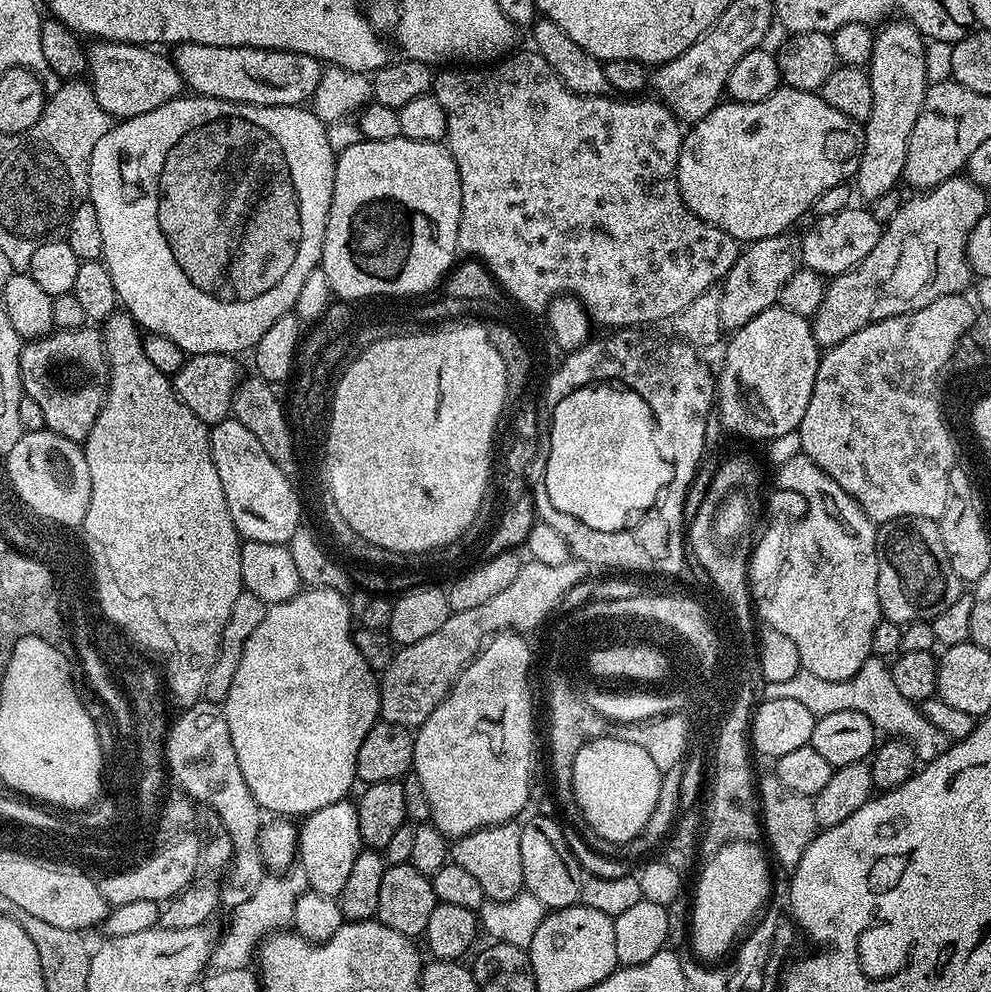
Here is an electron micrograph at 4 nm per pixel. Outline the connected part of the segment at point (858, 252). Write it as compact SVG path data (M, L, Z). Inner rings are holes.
M867 207L828 212L805 234L804 241L799 241L798 256L803 267L812 268L825 278L840 276L858 266L858 262L878 246L881 231L882 224L873 218Z

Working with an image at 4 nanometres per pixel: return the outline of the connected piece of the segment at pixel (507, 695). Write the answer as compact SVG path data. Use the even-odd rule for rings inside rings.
M497 634L480 649L478 655L469 662L468 667L464 669L464 673L457 678L455 684L452 686L452 691L449 692L447 698L445 698L438 707L430 714L430 718L426 718L426 722L421 724L419 728L414 732L414 754L412 755L412 768L414 769L414 775L422 782L422 790L426 790L426 794L430 798L430 806L432 807L432 820L438 830L442 830L442 834L449 838L459 838L470 834L471 832L477 832L479 828L488 828L491 824L507 824L517 819L516 815L523 810L528 804L528 791L532 788L532 743L536 740L536 732L532 729L532 684L528 681L528 671L532 668L532 652L528 649L528 644L523 635L520 634Z

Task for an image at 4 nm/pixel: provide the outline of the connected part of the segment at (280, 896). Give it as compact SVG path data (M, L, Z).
M293 866L286 872L265 875L263 882L254 890L242 906L231 909L228 929L219 933L212 950L211 967L215 970L238 970L247 968L253 963L258 949L269 937L287 929L294 918L294 906L298 906L298 898L309 891L306 870Z

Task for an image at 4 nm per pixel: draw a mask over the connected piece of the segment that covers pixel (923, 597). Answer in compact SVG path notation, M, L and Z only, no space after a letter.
M903 516L879 525L876 530L876 553L878 554L878 602L883 619L893 620L895 624L901 626L913 624L916 620L930 622L962 594L962 581L958 578L958 574L954 574L954 566L950 566L950 558L946 558L946 546L942 546L940 526L935 520Z

